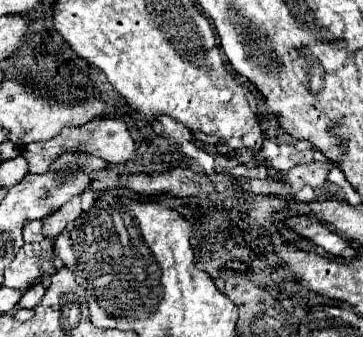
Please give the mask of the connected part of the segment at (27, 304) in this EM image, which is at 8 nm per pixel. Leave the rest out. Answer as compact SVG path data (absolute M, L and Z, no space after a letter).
M41 284L31 286L31 288L21 296L19 308L35 308L35 306L39 304L39 300L43 298L43 294L45 294L45 288L43 288Z

